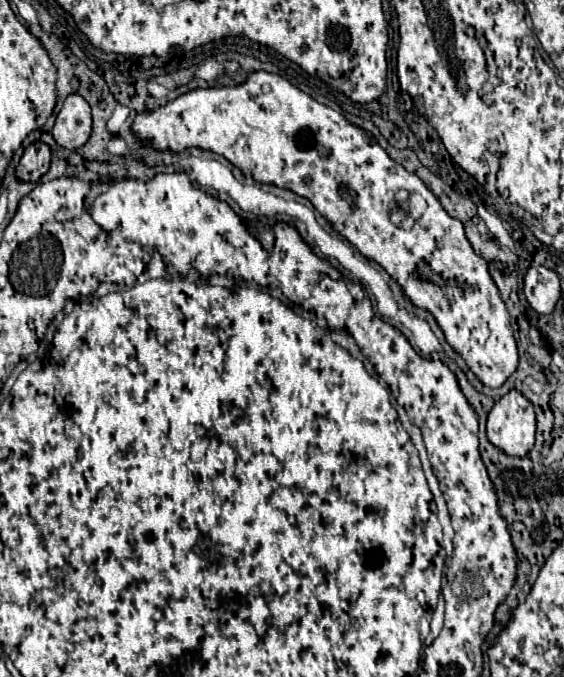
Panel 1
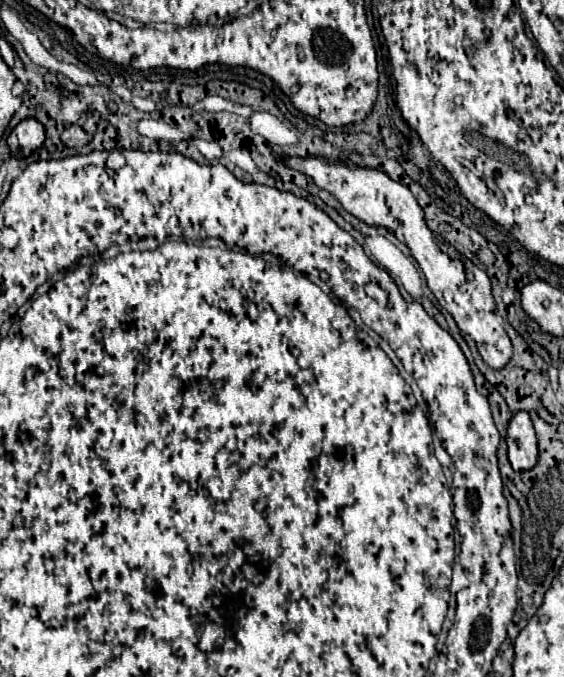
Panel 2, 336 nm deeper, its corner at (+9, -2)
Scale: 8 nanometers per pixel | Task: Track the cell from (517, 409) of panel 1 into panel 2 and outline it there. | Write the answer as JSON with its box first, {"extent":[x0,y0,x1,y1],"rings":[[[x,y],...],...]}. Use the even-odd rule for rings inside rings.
{"extent":[507,412,537,470],"rings":[[[517,412],[507,432],[509,460],[513,470],[531,470],[537,464],[537,438],[527,412]]]}

